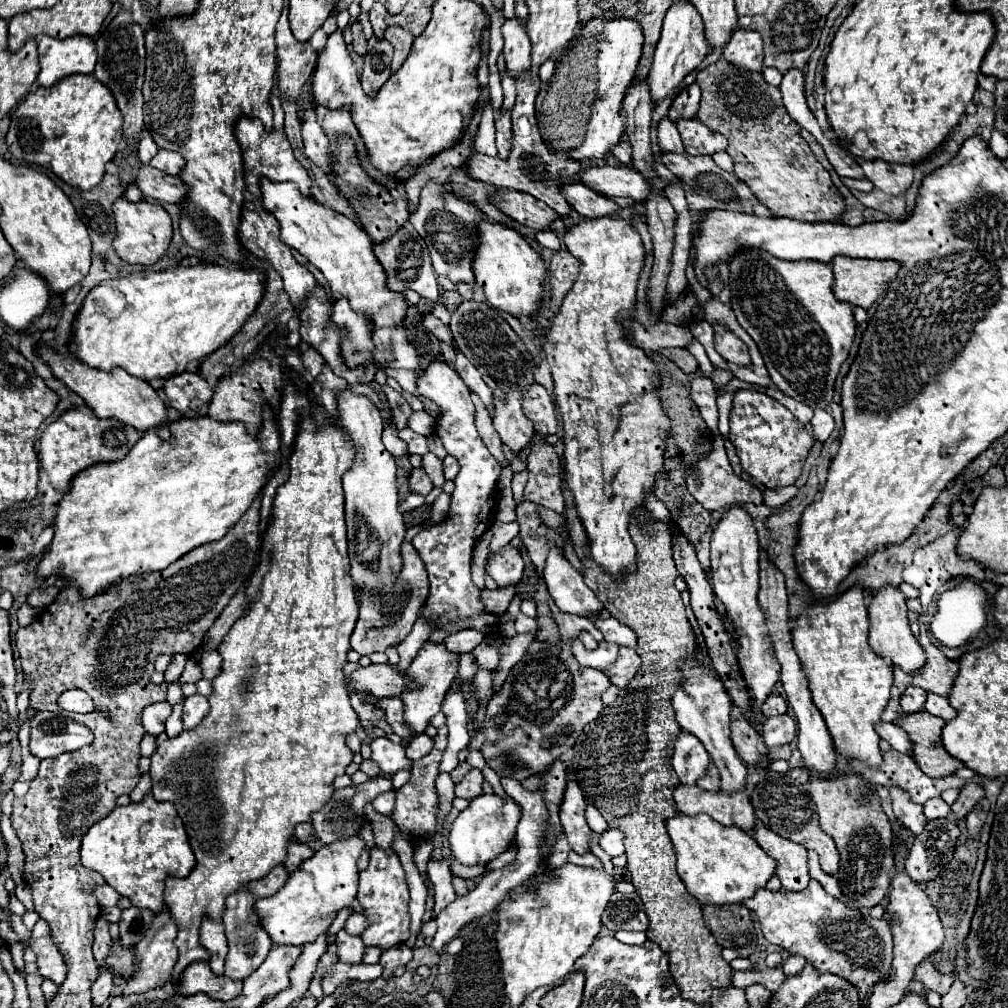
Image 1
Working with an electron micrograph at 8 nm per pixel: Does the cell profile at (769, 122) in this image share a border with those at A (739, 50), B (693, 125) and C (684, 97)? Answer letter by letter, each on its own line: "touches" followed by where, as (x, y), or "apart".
A: touches (739, 67)
B: touches (714, 130)
C: touches (700, 98)

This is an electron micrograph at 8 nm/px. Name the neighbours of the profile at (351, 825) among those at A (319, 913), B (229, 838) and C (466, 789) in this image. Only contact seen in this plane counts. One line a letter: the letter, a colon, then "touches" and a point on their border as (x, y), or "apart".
A: touches (338, 840)
B: touches (321, 806)
C: apart

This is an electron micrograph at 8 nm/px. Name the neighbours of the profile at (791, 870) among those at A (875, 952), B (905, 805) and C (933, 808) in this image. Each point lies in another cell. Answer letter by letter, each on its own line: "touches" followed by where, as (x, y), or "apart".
A: touches (797, 890)
B: apart
C: apart

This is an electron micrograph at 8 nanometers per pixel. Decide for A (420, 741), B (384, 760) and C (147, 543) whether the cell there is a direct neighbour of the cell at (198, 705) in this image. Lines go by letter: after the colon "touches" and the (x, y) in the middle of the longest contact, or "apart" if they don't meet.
A: apart
B: apart
C: apart

